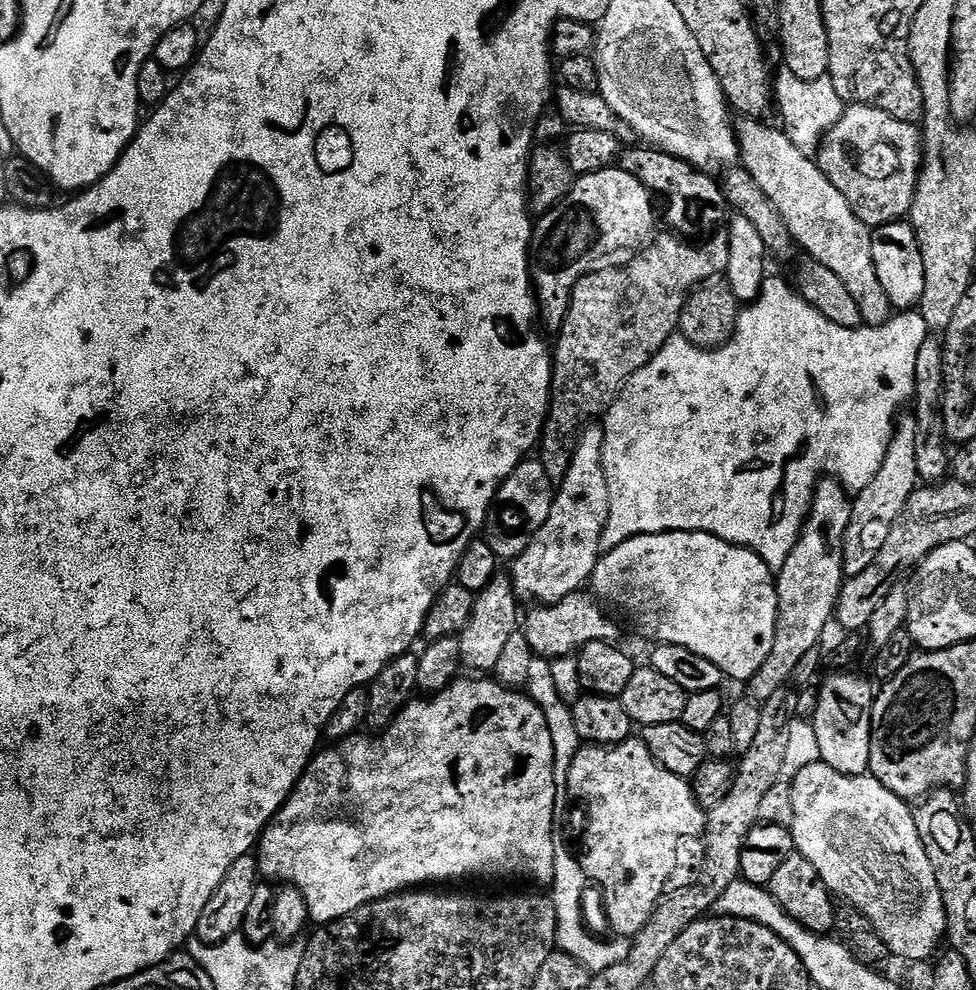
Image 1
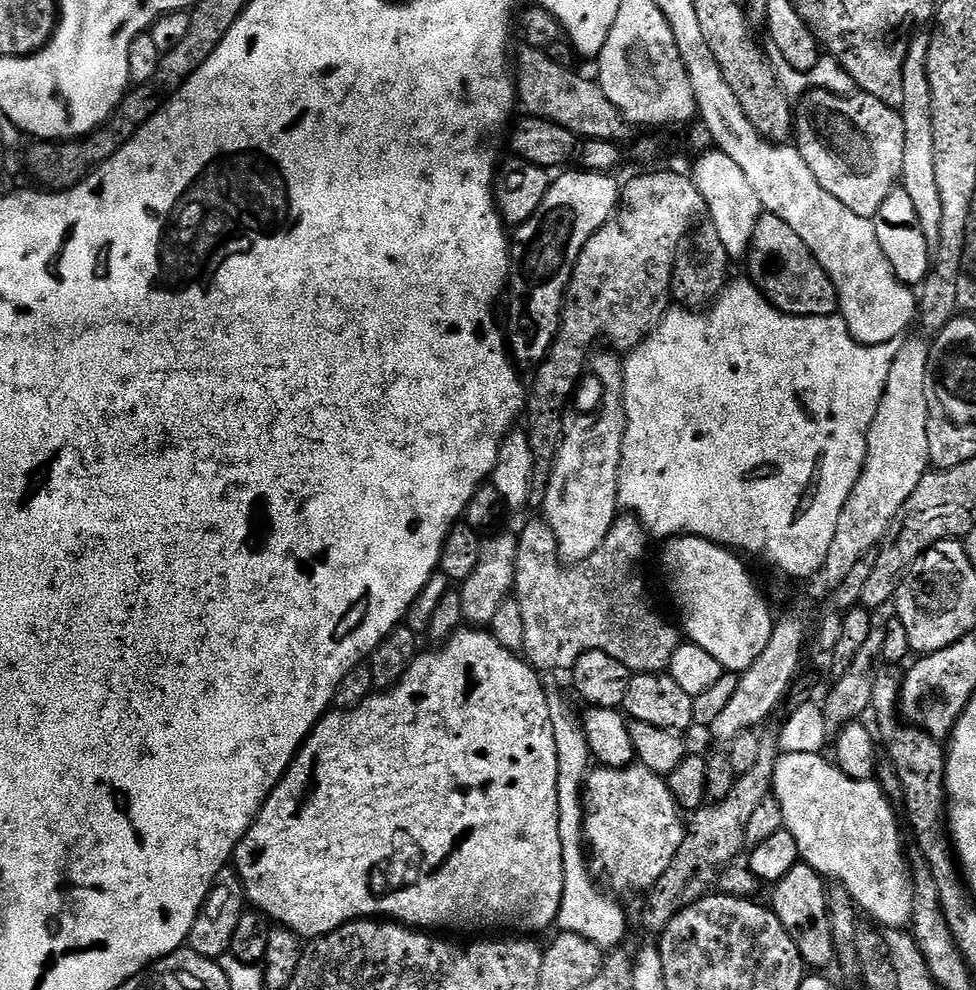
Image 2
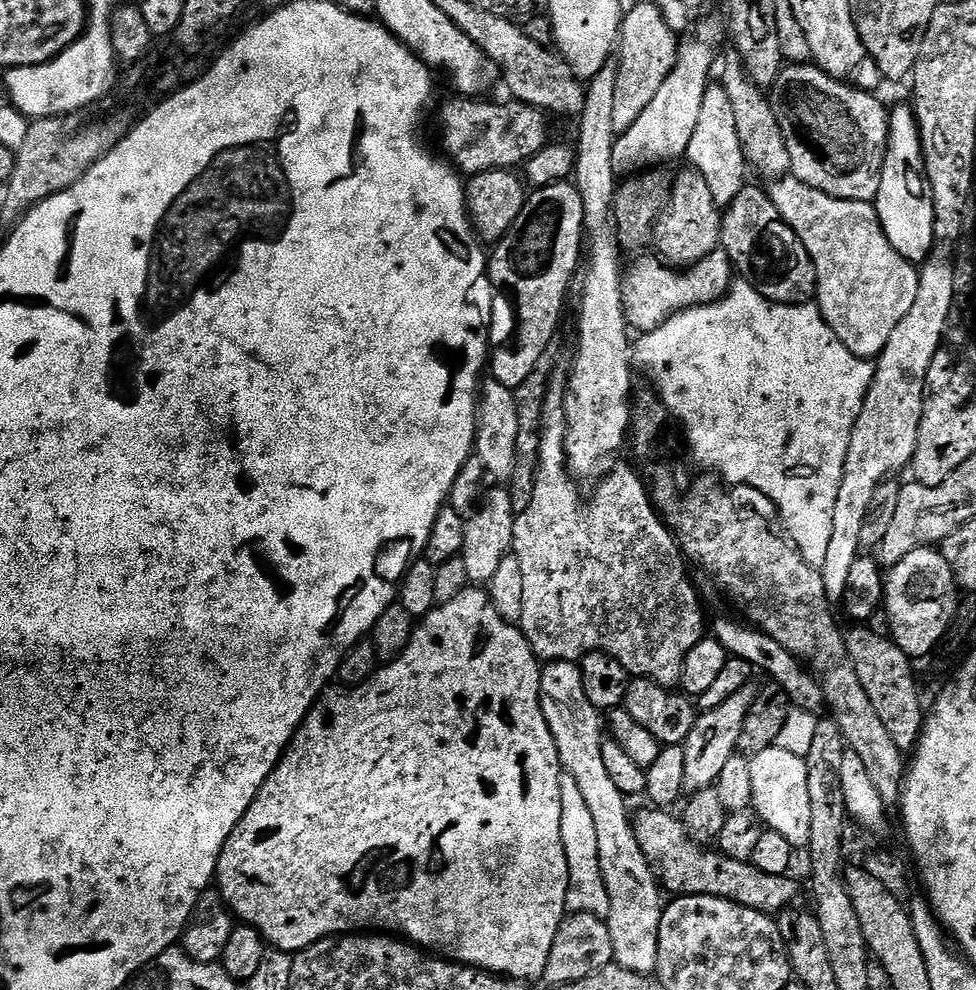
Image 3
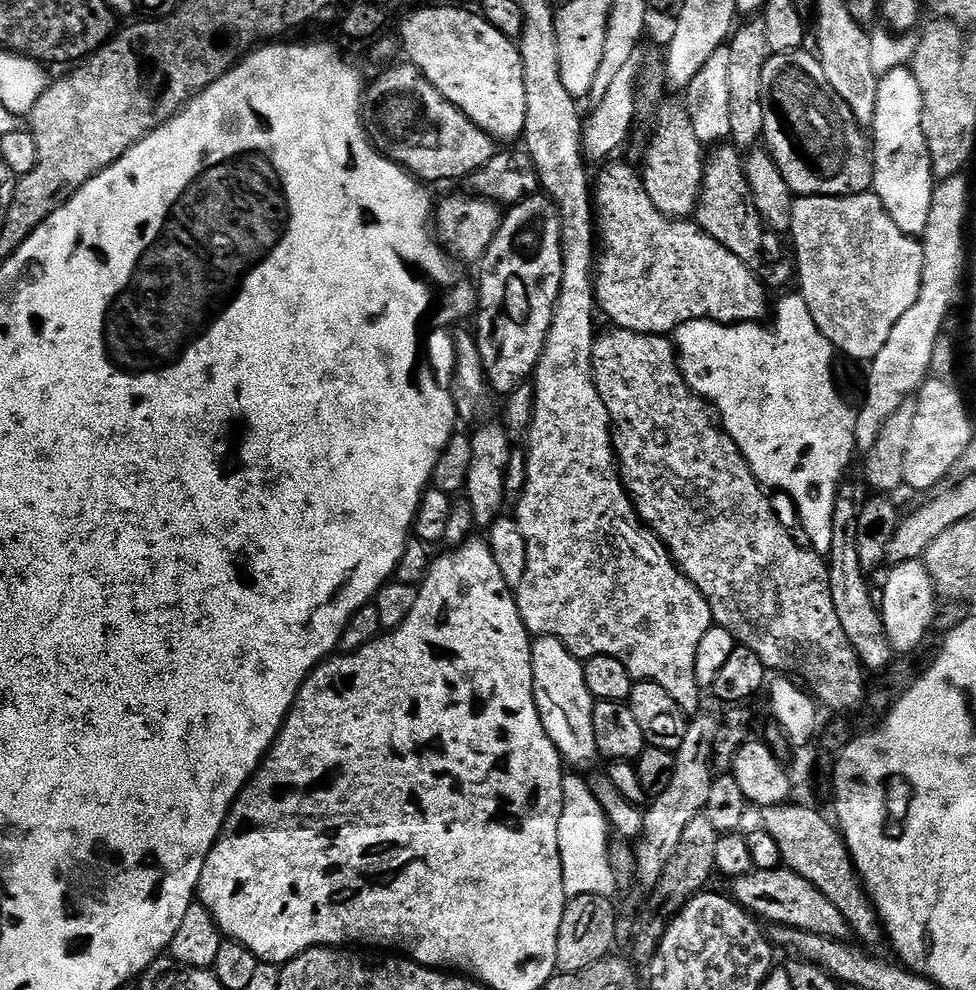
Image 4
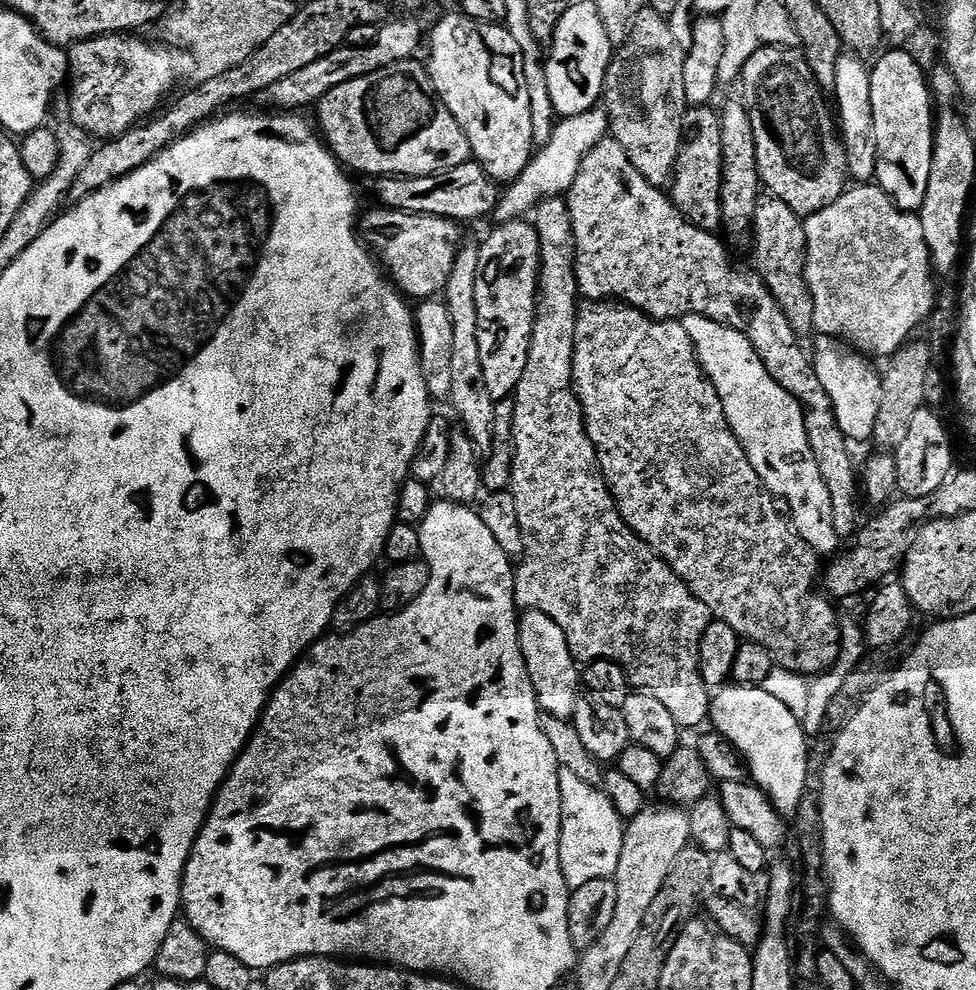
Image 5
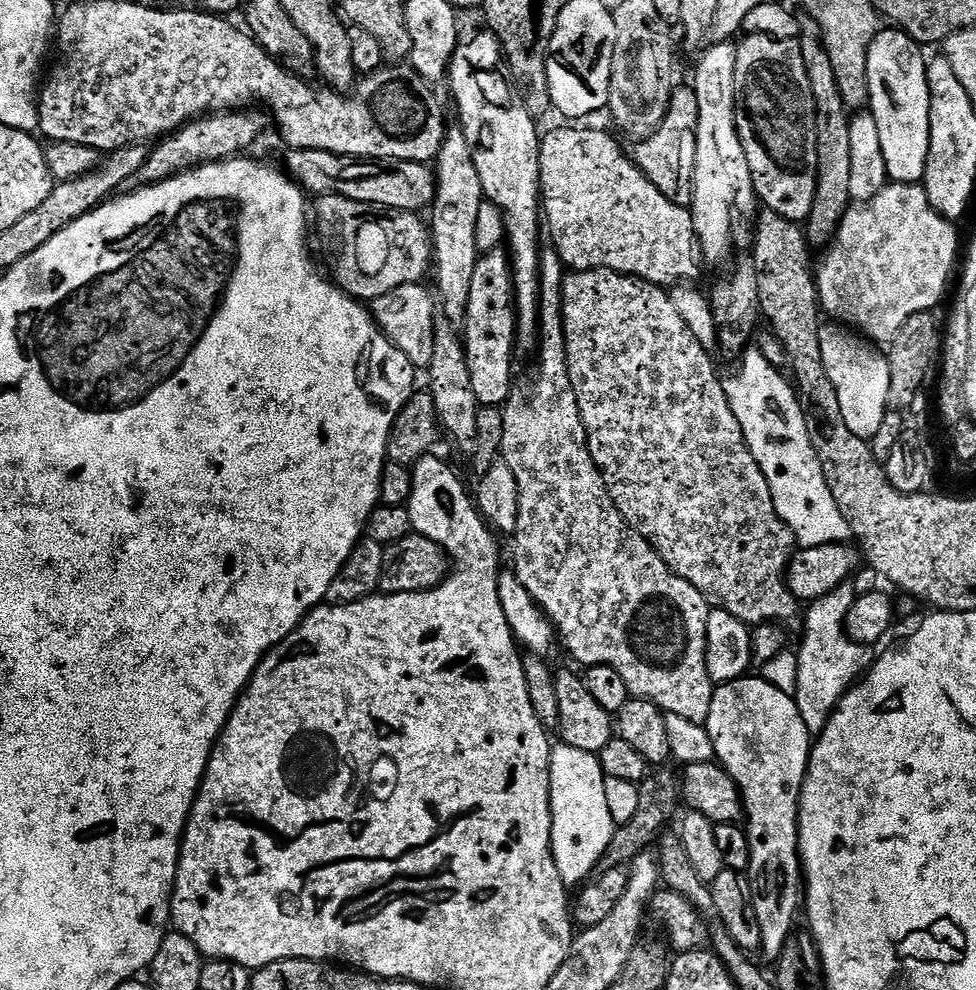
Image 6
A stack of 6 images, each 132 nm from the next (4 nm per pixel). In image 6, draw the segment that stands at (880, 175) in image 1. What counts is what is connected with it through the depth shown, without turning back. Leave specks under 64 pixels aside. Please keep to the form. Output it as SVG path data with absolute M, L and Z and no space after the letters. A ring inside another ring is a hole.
M769 36L743 37L741 44L735 45L736 69L734 82L736 83L736 129L742 142L742 150L746 150L746 162L752 171L752 190L757 201L764 203L763 207L770 212L777 212L782 218L797 222L807 221L810 210L814 206L814 190L816 189L816 171L818 170L818 150L816 149L816 103L814 90L810 90L810 78L806 74L806 62L802 62L802 50L796 40L775 40Z

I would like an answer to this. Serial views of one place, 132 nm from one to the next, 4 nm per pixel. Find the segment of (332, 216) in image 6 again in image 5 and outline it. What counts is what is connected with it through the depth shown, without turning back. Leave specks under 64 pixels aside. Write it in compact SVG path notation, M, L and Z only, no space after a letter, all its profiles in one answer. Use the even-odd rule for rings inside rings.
M383 206L377 209L377 212L368 212L365 216L363 213L358 228L365 245L378 257L383 271L397 289L413 301L439 297L446 282L450 282L450 270L454 270L456 253L462 247L461 225L441 216L393 212Z

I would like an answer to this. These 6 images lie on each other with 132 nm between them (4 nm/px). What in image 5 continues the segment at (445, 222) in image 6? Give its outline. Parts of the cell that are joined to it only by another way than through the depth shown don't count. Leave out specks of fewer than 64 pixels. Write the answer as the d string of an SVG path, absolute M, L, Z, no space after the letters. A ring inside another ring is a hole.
M461 247L456 253L454 270L450 270L450 282L446 282L442 293L444 304L450 310L450 326L454 328L454 346L450 353L450 404L456 407L454 416L457 421L462 423L463 431L467 432L468 437L474 442L477 452L486 454L492 448L494 442L494 406L496 400L490 398L490 390L486 390L486 378L482 378L482 358L478 351L478 302L474 302L474 282L478 282L478 254L479 247Z

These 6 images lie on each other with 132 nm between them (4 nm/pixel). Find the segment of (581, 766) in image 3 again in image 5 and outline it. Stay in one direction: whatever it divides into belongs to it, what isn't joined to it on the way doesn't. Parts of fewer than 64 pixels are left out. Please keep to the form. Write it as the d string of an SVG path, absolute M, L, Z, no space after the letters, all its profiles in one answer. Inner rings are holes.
M531 610L525 611L519 621L520 649L536 691L536 700L547 715L571 720L576 699L582 694L582 672L566 642L566 634L562 634L562 626L546 618L546 614Z

